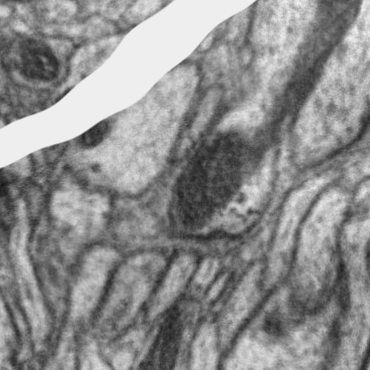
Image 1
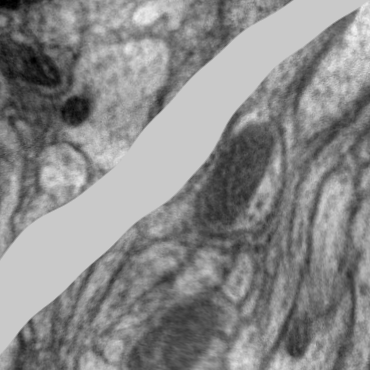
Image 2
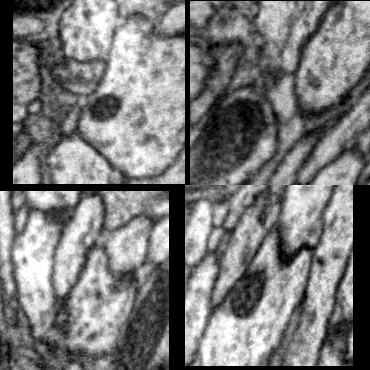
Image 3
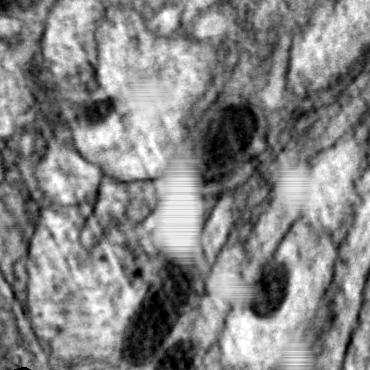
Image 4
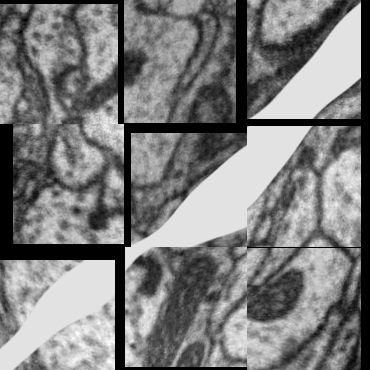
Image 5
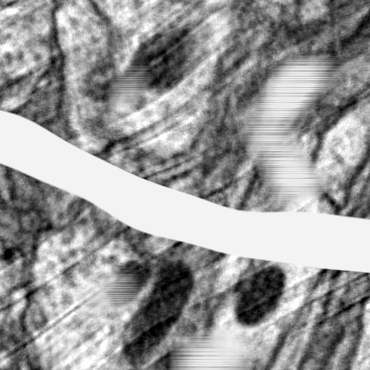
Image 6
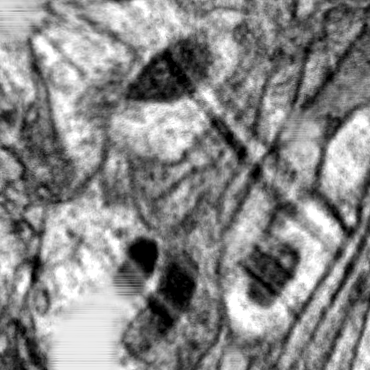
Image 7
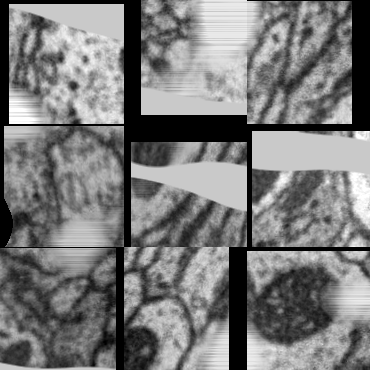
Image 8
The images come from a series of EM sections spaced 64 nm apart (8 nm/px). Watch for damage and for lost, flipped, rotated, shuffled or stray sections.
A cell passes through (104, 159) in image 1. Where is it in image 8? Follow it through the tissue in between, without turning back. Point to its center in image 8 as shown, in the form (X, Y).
(305, 301)

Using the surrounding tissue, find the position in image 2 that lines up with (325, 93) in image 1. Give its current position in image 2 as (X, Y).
(322, 83)

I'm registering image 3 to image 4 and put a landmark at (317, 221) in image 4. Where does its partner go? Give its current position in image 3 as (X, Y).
(298, 220)

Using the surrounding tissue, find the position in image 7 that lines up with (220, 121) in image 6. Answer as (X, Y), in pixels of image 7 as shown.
(215, 131)

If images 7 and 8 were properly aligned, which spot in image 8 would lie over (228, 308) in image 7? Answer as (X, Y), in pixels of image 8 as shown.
(353, 205)

